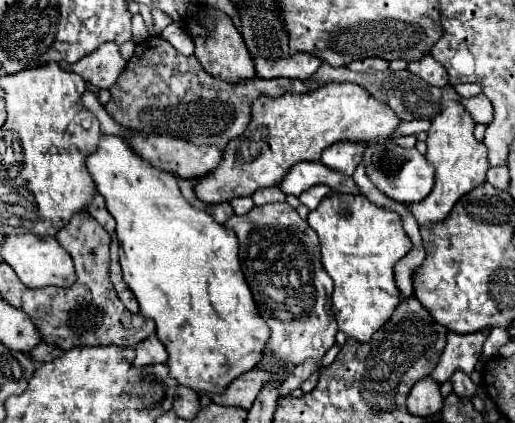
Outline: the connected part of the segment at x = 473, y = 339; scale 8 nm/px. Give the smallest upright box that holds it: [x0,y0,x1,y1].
[430,328,490,382]

